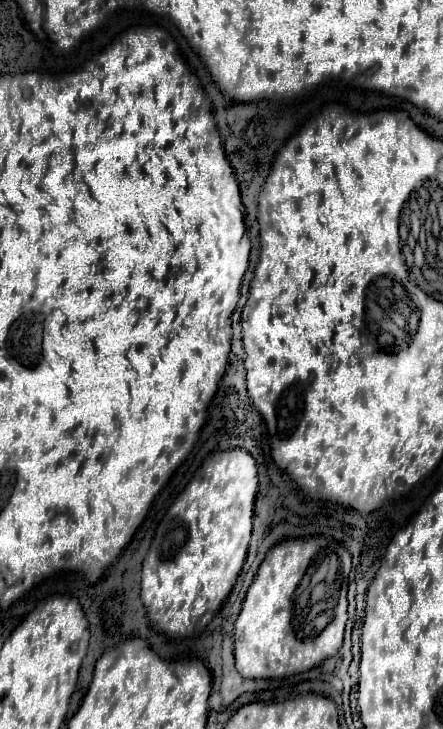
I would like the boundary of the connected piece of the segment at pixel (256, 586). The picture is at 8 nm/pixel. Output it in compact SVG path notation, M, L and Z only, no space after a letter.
M324 537L288 539L276 545L260 565L236 619L234 657L238 673L246 679L282 679L318 667L324 659L334 657L344 639L348 573L350 553L344 547L330 547Z

